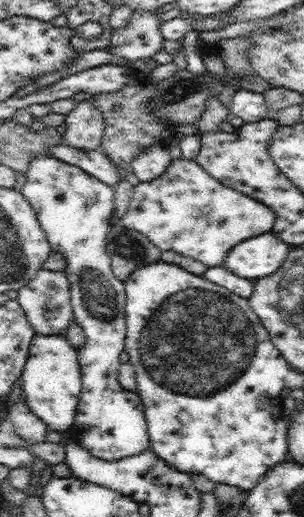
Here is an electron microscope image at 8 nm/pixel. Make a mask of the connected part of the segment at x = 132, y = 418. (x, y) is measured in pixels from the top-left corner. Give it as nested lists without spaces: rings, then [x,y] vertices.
[[[33,156],[31,158],[28,171],[26,172],[26,182],[25,185],[20,190],[22,195],[29,201],[29,204],[33,207],[35,214],[37,215],[37,220],[42,226],[42,230],[46,232],[46,237],[48,238],[49,244],[53,251],[61,253],[65,259],[67,259],[67,266],[63,270],[67,280],[69,280],[70,291],[71,291],[71,304],[72,311],[74,314],[74,320],[77,321],[84,332],[84,343],[80,349],[78,349],[78,361],[81,367],[82,374],[82,391],[78,400],[77,414],[75,415],[73,424],[68,428],[67,434],[69,437],[78,443],[79,446],[88,450],[91,454],[95,455],[97,458],[102,458],[103,460],[113,461],[119,460],[120,458],[125,458],[131,456],[132,454],[139,454],[144,450],[149,450],[151,448],[150,436],[148,435],[148,426],[144,413],[144,404],[140,399],[138,393],[125,390],[118,381],[118,372],[121,363],[121,352],[125,351],[125,337],[126,337],[126,290],[124,287],[124,282],[118,280],[114,273],[112,272],[112,260],[106,249],[106,236],[112,229],[110,220],[114,214],[114,187],[101,182],[98,178],[87,174],[84,170],[81,170],[78,166],[73,166],[68,162],[63,162],[58,158],[53,156]]]

